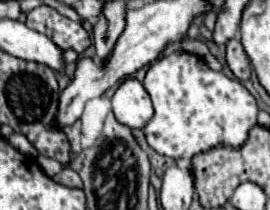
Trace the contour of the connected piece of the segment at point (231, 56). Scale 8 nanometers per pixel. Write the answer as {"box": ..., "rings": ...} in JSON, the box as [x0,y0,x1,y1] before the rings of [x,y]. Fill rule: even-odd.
{"box":[226,39,250,81],"rings":[[[230,39],[226,43],[226,61],[232,67],[232,73],[236,79],[240,79],[240,81],[250,79],[250,59],[240,41]]]}

